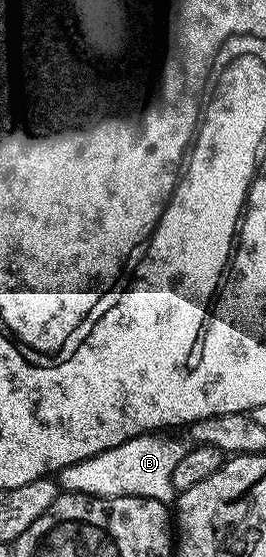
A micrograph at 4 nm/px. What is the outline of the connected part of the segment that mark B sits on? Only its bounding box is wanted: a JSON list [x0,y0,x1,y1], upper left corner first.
[58,433,185,504]

